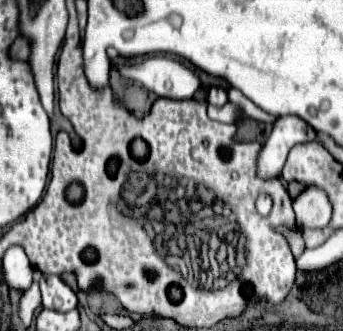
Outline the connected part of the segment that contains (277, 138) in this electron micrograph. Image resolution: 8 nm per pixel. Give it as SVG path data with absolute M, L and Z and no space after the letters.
M294 115L278 117L268 141L258 153L258 177L264 181L280 179L288 151L308 141L316 141L316 131L308 123L302 123L302 119Z

